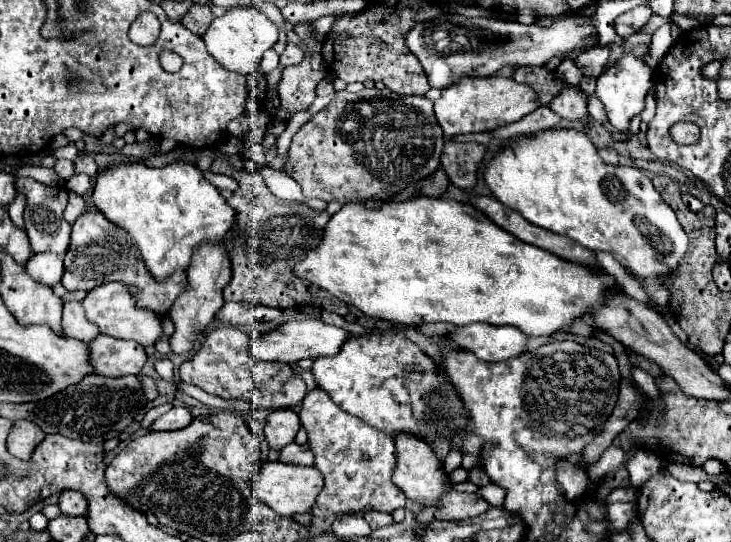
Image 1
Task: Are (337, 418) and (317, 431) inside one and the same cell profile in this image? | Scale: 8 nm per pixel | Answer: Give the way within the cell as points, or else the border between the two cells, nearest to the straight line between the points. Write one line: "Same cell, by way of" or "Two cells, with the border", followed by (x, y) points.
Same cell, by way of (320, 438)

